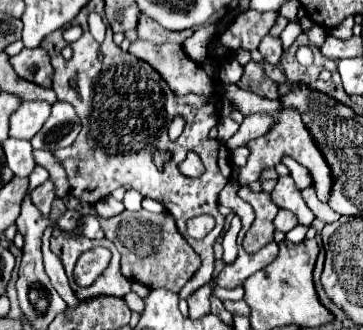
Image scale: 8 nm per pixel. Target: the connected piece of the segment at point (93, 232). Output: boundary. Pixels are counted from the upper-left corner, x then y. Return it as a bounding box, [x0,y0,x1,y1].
[84,215,104,239]

